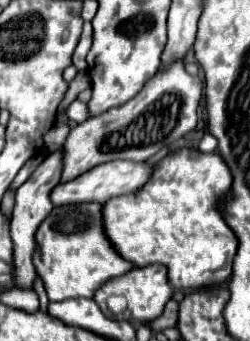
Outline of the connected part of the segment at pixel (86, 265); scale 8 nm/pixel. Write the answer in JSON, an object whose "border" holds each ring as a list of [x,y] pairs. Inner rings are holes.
{"border":[[[98,202],[56,206],[40,224],[36,242],[42,256],[40,264],[36,264],[36,272],[44,280],[44,288],[52,302],[70,298],[92,298],[106,280],[122,276],[134,268],[134,264],[122,258],[108,240],[104,232],[102,204]]]}

